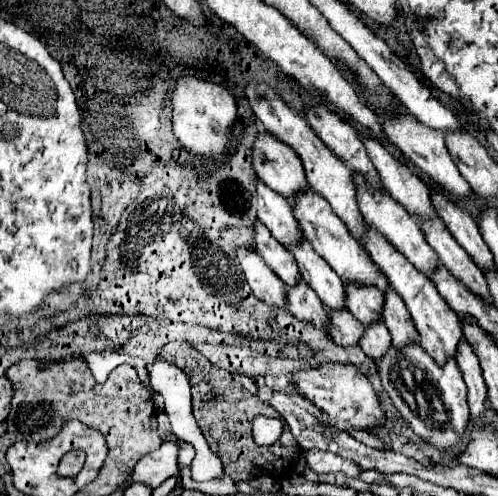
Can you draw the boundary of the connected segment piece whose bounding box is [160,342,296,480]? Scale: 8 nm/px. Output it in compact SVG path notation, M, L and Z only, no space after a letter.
M188 342L184 346L184 350L186 352L182 352L182 346L168 344L160 350L160 358L176 364L190 378L192 414L194 414L198 428L202 430L210 450L222 460L224 472L232 480L250 480L250 478L258 478L262 474L280 476L280 474L292 472L292 456L296 454L296 440L290 434L286 422L284 422L282 436L272 446L258 446L250 436L252 434L252 420L256 416L280 418L276 414L276 410L272 410L272 406L260 402L256 394L250 394L230 372L218 370L216 366L212 366Z

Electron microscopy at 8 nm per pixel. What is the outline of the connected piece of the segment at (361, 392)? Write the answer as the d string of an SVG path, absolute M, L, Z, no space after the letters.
M324 364L318 370L310 372L296 372L294 382L300 388L300 392L324 414L328 414L332 428L336 430L372 430L376 426L384 424L384 412L378 404L376 392L368 378L364 378L354 366L338 366L338 364Z

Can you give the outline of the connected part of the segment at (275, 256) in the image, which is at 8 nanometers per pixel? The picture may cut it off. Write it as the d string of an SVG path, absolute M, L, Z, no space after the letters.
M256 222L254 230L256 230L256 252L264 258L264 262L274 270L274 274L278 274L278 278L286 286L290 288L298 286L302 274L296 266L296 258L292 258L292 254L280 242L276 242L276 238L272 238L272 234L262 226L262 222Z

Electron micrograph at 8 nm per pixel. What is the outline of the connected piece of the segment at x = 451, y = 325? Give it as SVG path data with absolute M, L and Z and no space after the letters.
M368 228L368 234L360 238L360 244L368 250L372 260L380 266L380 270L386 274L390 286L400 294L400 298L406 302L406 308L412 314L412 320L420 332L420 346L436 360L440 366L448 362L448 358L456 358L456 342L464 338L464 332L460 330L460 318L456 312L450 310L450 306L440 298L436 286L426 278L422 272L418 272L396 248L392 248L384 236L380 236L376 230Z

